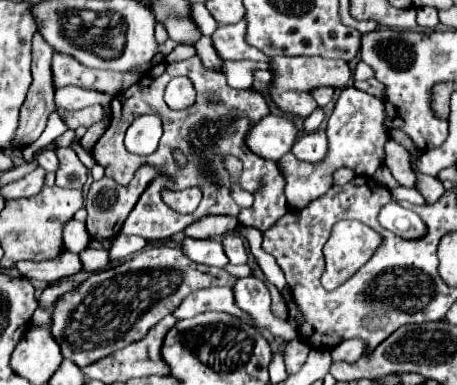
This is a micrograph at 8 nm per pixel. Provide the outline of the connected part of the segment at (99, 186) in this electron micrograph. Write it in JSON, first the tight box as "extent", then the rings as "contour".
{"extent":[85,166,157,242],"contour":[[[143,166],[143,168],[139,168],[139,170],[135,172],[135,176],[133,176],[133,180],[131,180],[129,186],[117,186],[117,182],[115,182],[113,178],[95,180],[95,182],[91,184],[87,196],[85,196],[85,210],[87,210],[87,222],[85,222],[85,224],[87,224],[89,238],[91,238],[91,240],[97,240],[97,242],[103,242],[103,240],[113,238],[113,236],[121,230],[125,218],[127,218],[129,212],[133,210],[133,206],[135,206],[135,202],[139,200],[141,192],[147,188],[147,184],[149,184],[155,176],[157,176],[157,172],[155,172],[153,168]]]}

